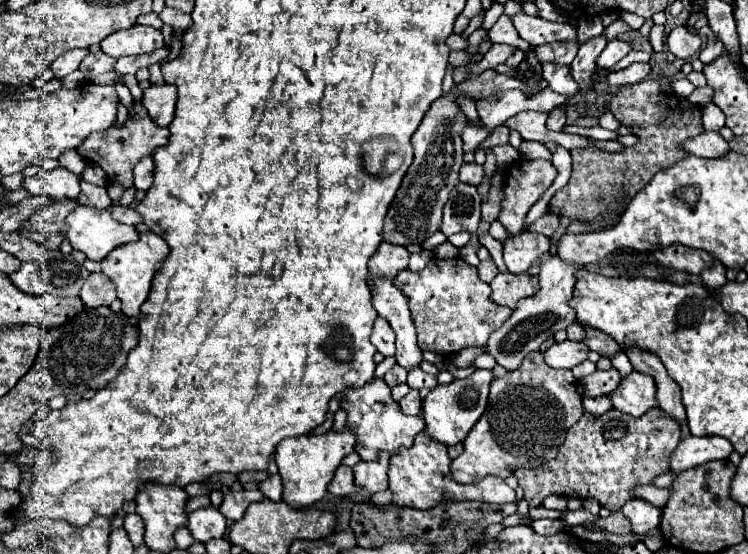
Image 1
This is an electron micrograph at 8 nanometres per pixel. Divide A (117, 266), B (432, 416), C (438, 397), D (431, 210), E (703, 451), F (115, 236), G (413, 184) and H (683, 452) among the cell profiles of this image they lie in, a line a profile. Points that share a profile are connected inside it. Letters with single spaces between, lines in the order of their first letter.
A
B C
D G
E H
F

